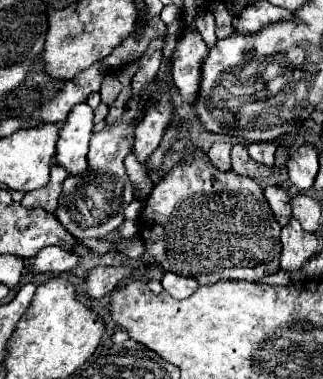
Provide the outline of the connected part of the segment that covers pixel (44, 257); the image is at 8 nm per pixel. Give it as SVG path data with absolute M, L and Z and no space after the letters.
M46 246L36 256L26 258L24 264L34 274L62 274L78 266L82 258L72 250L62 250L60 246Z

